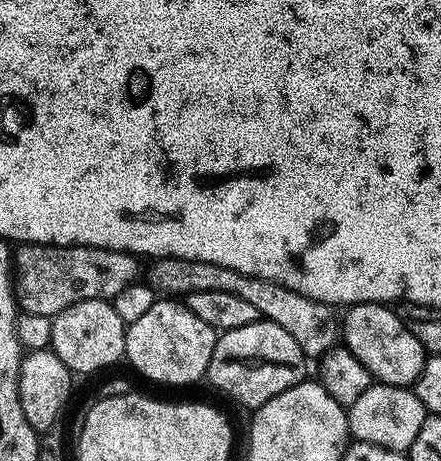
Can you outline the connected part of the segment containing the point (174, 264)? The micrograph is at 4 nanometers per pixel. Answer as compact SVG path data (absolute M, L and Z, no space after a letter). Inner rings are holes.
M155 257L154 262L146 270L144 281L147 286L151 286L158 296L185 296L187 294L195 294L196 292L228 292L240 296L244 300L248 300L248 304L252 304L252 308L256 308L259 315L263 319L274 322L278 326L283 326L288 333L298 336L306 334L310 329L318 330L325 324L326 318L322 315L323 307L317 302L311 302L305 294L297 294L291 290L286 290L282 286L277 286L274 282L266 282L263 278L248 278L245 274L229 270L223 266L217 266L211 262L201 262L200 260L192 260L191 258L160 258Z

